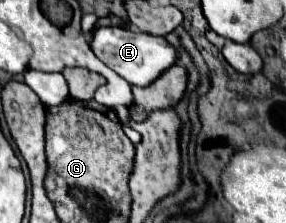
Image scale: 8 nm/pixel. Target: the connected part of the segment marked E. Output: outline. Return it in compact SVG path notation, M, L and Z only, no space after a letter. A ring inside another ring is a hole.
M100 27L94 33L90 47L102 63L106 63L110 69L120 73L130 85L136 87L146 87L148 83L152 83L152 79L156 79L156 75L160 77L178 59L176 49L164 37L144 35L140 31L122 29L122 27Z

